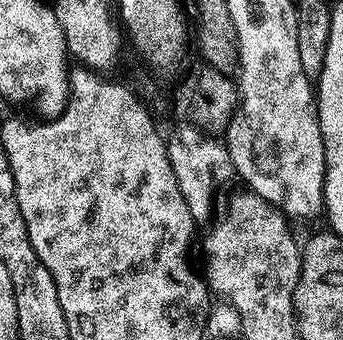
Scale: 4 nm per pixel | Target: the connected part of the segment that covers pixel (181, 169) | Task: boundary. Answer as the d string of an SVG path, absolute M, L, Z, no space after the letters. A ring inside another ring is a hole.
M182 126L174 137L166 140L166 149L168 158L172 162L172 170L176 174L176 182L180 186L180 194L184 194L184 202L188 202L188 210L195 225L205 225L215 215L214 195L236 176L234 163L225 143L217 135Z

